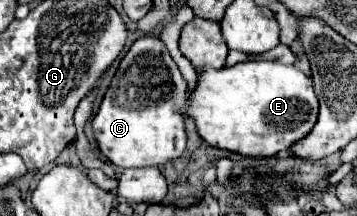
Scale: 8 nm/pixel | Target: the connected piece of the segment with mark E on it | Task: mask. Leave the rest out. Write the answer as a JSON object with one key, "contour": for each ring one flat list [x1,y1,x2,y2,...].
{"contour":[[243,61,233,67,211,69,205,67,197,73,197,85,189,93,181,113,193,119,199,137,215,147,243,157,273,157,303,139,317,123,319,101,313,91,313,81,295,65,281,65,277,61]]}

